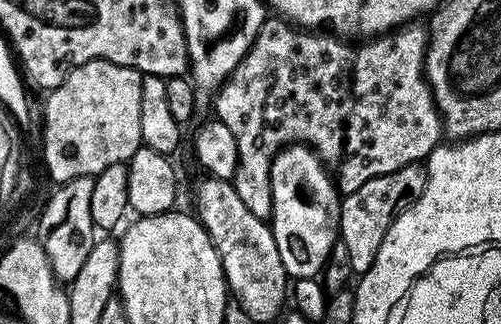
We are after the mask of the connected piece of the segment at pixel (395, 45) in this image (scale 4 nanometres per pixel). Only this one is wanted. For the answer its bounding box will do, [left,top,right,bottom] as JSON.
[214,16,442,222]

